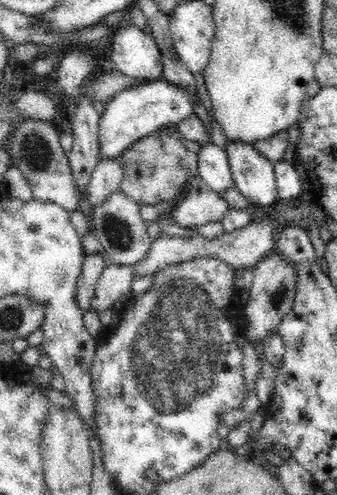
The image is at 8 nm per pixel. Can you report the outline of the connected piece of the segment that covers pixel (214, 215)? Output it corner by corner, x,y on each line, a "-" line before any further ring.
199,175
190,178
187,196
171,210
171,216
180,227
200,226
220,221
231,206
210,188

